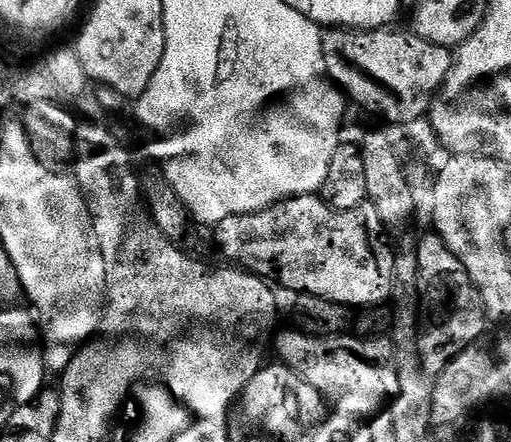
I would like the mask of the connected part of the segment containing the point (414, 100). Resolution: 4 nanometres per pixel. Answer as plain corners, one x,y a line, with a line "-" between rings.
390,27
386,28
327,28
323,32
323,41
321,42
321,54
325,58
325,70
331,83
343,93
344,97
356,100
361,107
367,112
372,112
375,116
380,116
383,120
388,120
391,124
400,124
406,126
418,119
426,117
431,111
431,104
435,101
435,93
438,92
439,87
445,82
445,78
451,69
451,62
453,59
452,49
442,48
433,42
425,42
425,38
415,35
414,31
407,30
407,32
391,32

